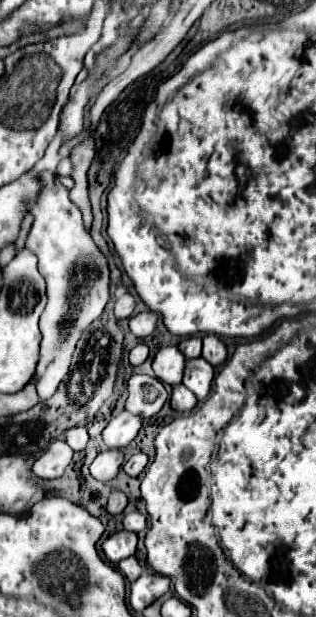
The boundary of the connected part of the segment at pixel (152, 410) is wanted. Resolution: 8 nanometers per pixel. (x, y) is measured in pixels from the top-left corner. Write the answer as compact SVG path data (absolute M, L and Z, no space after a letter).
M145 374L131 376L127 382L127 388L129 388L129 398L127 398L125 410L141 418L155 416L169 398L163 382Z

